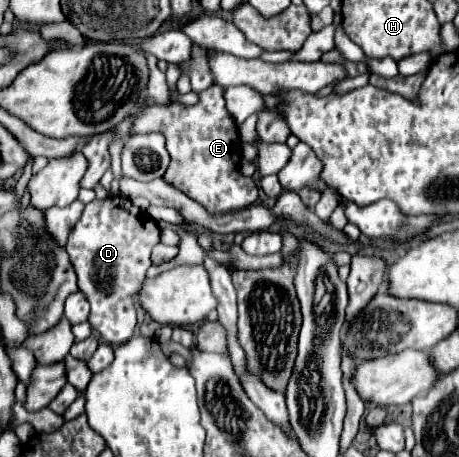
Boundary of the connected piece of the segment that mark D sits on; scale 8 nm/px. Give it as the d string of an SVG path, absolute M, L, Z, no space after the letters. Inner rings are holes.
M113 196L113 198L89 202L85 206L79 222L71 228L71 234L69 234L65 248L67 248L67 254L71 258L73 268L77 272L77 278L79 278L77 286L87 296L87 302L91 304L89 324L101 336L101 340L105 344L119 346L133 336L133 330L137 324L133 296L141 290L143 276L145 276L147 268L151 266L149 256L151 256L151 250L155 244L159 244L157 222L145 210L137 208L129 198L123 198L123 196Z

